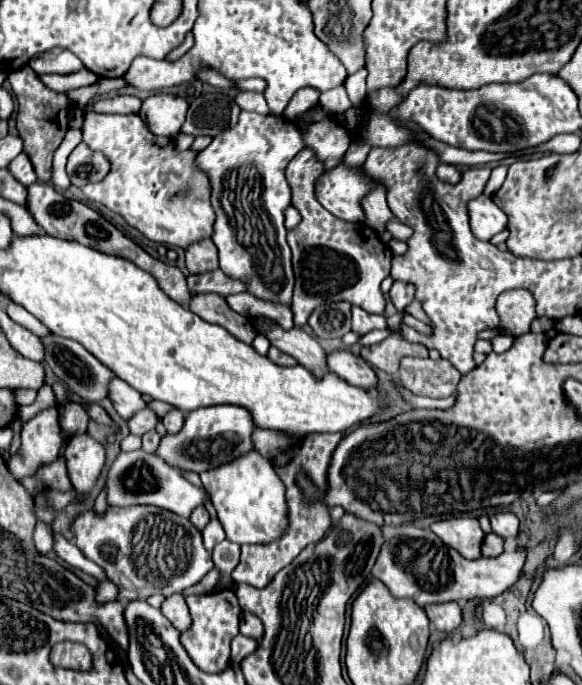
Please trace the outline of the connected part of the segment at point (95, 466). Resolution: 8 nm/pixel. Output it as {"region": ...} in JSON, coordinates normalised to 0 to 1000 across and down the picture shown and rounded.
{"region":[[[153,634],[125,636],[108,660],[119,701],[129,715],[156,715],[180,677],[180,651]]]}

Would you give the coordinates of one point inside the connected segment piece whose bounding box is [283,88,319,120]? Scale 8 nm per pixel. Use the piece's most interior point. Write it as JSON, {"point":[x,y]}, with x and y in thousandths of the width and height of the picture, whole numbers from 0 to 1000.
{"point":[527,143]}

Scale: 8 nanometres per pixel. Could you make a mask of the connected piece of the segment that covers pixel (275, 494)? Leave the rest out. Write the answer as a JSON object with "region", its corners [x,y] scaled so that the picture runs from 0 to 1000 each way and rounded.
{"region":[[[431,657],[431,663],[418,663],[418,669],[407,669],[404,674],[390,674],[390,680],[373,680],[349,689],[345,704],[397,791],[459,794],[486,782],[493,771],[490,709],[486,704],[479,704],[479,695],[473,692],[466,674],[442,657]]]}

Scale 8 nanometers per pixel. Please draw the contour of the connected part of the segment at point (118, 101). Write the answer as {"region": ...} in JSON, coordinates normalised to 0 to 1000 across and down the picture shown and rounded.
{"region":[[[198,140],[198,143],[180,143],[167,146],[163,152],[149,155],[146,161],[167,161],[167,164],[201,164],[201,166],[235,166],[242,158],[242,146],[232,140]]]}

